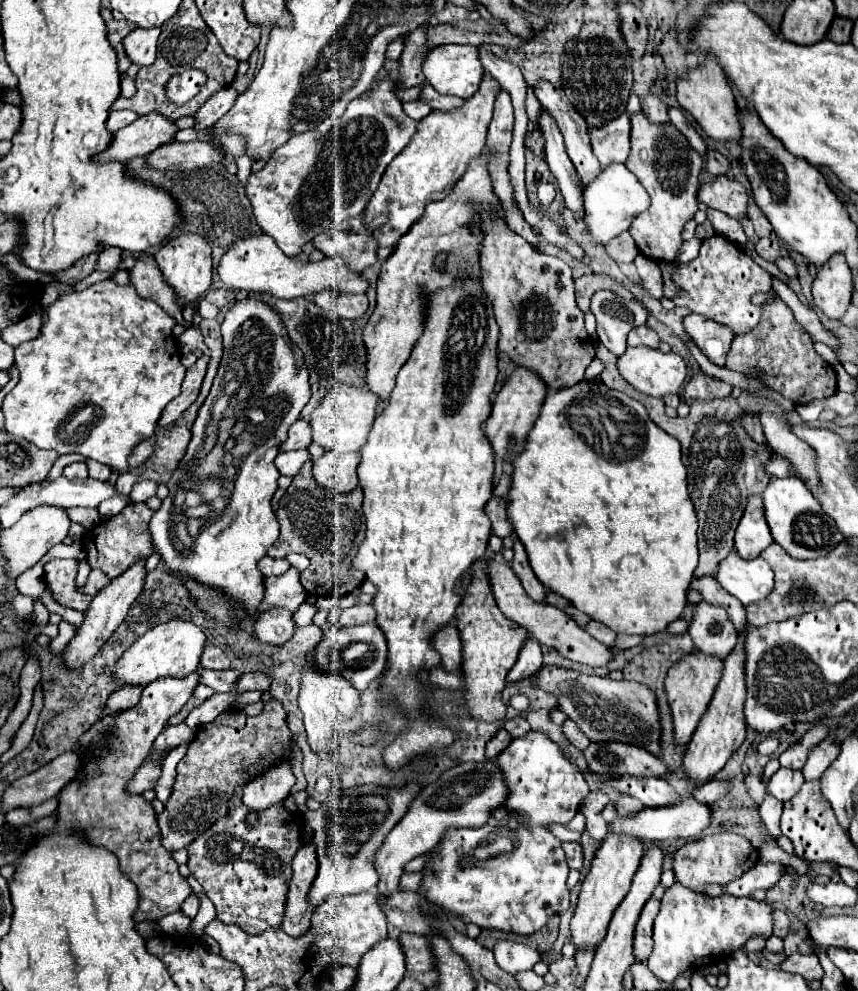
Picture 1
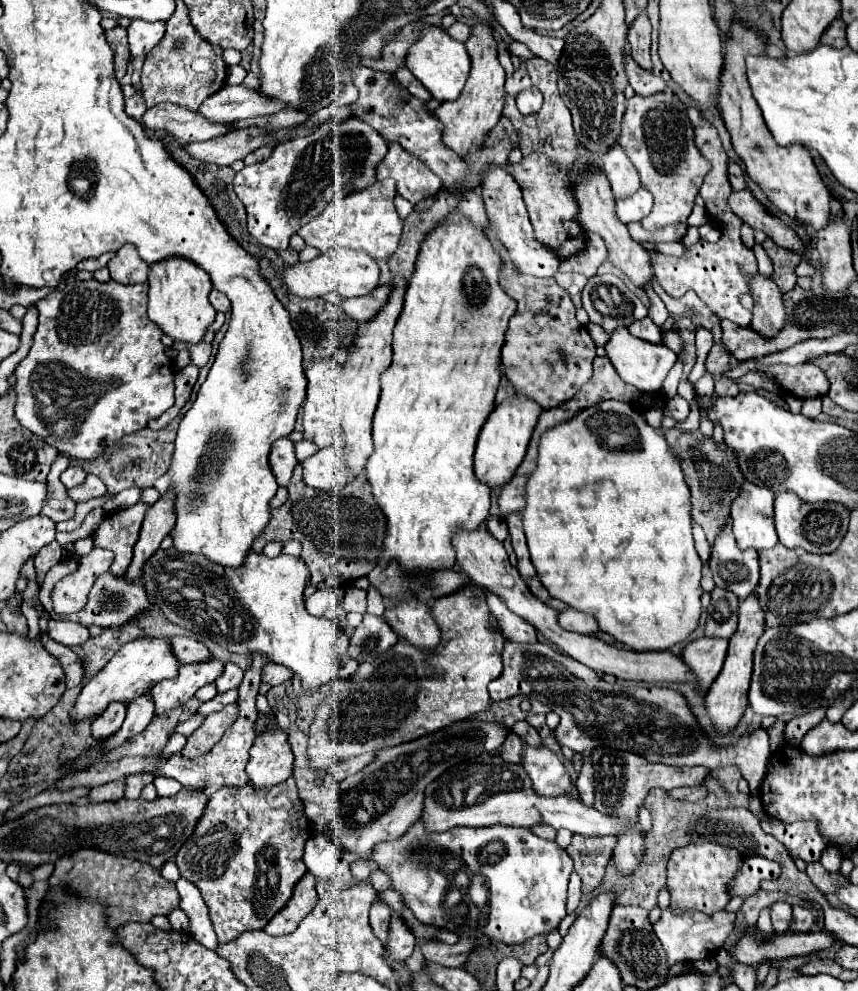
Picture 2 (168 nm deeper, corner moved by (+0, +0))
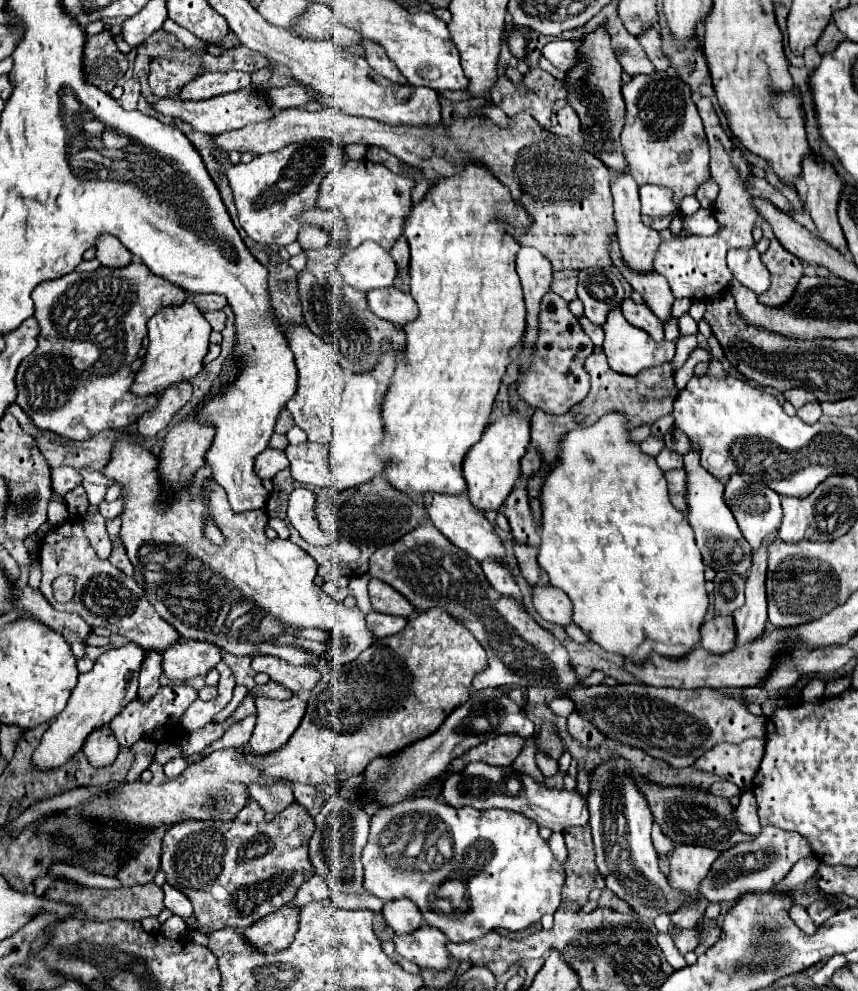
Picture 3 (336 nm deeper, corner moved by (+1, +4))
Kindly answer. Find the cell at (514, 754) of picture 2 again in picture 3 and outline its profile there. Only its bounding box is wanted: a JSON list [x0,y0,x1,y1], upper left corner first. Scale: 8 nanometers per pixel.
[512,738,544,782]

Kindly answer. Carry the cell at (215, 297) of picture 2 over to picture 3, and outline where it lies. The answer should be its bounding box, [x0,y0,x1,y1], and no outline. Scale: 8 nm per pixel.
[194,294,228,312]

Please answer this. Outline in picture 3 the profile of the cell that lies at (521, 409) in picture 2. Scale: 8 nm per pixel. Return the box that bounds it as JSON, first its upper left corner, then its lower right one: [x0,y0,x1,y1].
[464,412,530,510]

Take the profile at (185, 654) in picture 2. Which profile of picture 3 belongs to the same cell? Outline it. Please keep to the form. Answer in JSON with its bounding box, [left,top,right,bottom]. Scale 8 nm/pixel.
[40,520,182,654]

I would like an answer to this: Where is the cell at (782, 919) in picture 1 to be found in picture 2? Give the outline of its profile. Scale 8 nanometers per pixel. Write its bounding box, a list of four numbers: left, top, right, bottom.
[791,906,815,932]

